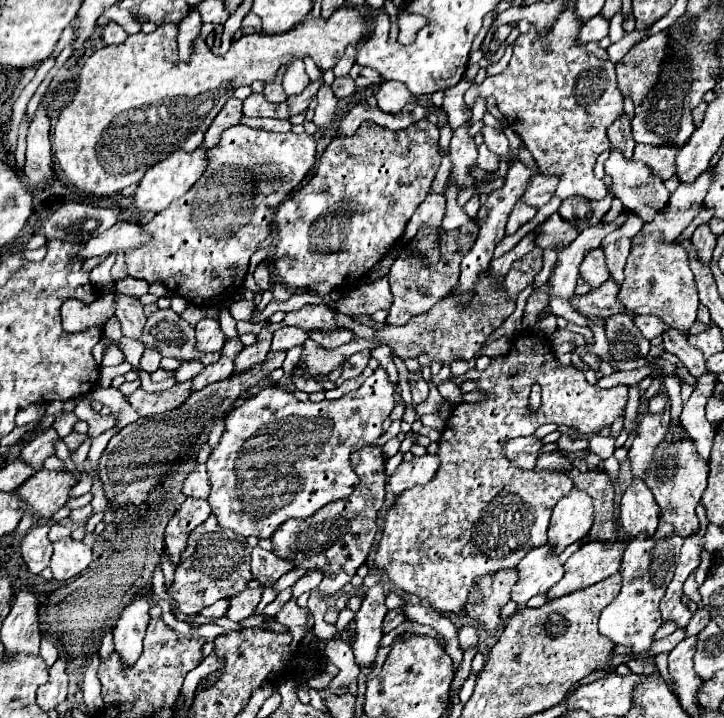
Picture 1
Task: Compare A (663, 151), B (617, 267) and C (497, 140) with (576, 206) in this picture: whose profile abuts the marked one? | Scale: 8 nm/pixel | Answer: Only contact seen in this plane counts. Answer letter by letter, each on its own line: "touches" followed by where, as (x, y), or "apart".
A: apart
B: apart
C: apart

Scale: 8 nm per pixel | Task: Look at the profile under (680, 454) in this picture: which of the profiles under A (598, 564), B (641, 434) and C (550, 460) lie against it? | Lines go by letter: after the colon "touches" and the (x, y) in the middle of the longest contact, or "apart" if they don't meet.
A: apart
B: touches (656, 449)
C: apart

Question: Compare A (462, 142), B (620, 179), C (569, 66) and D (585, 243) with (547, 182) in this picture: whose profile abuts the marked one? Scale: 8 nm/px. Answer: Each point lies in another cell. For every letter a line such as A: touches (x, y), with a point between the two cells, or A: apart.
A: apart
B: apart
C: touches (552, 175)
D: apart

